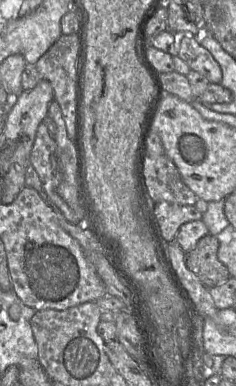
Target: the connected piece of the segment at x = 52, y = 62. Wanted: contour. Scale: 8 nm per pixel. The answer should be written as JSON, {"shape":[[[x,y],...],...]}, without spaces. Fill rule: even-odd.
{"shape":[[[75,34],[61,35],[59,39],[50,47],[50,49],[33,64],[26,64],[21,76],[21,85],[23,91],[34,89],[40,81],[48,81],[54,94],[54,100],[60,105],[62,115],[66,124],[67,133],[72,143],[76,137],[75,124],[75,82],[77,76],[77,64],[79,61],[80,47],[78,38]]]}

